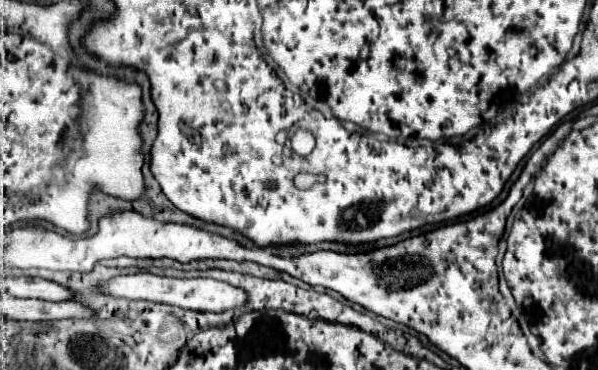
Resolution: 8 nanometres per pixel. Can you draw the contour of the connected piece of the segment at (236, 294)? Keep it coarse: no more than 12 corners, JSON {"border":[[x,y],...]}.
{"border":[[135,273],[101,283],[105,295],[191,311],[243,307],[247,291],[217,279]]}

